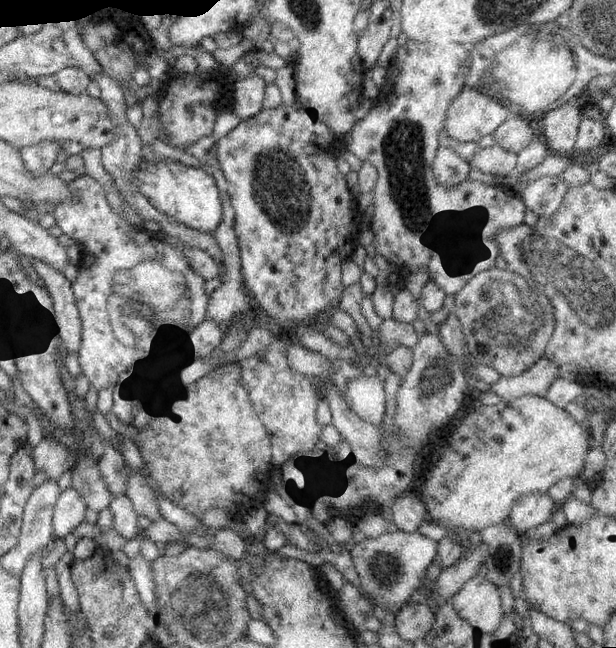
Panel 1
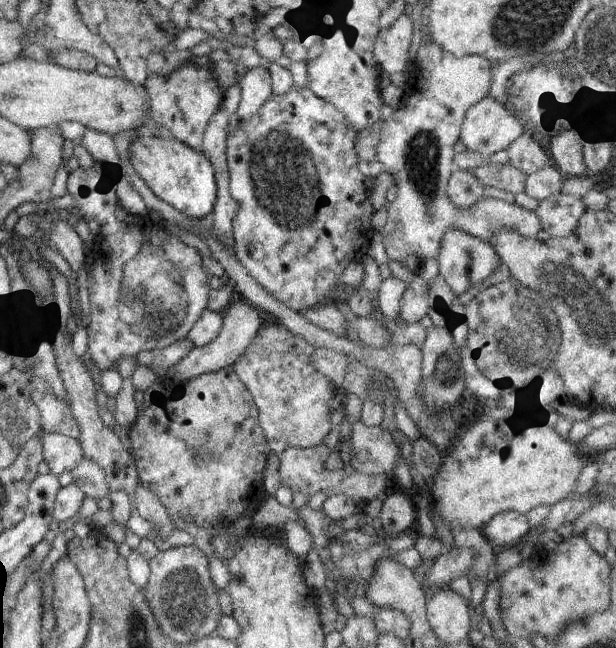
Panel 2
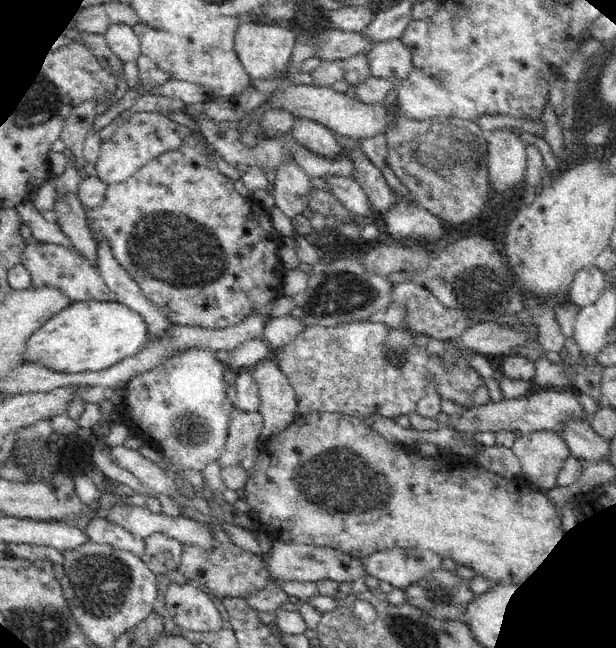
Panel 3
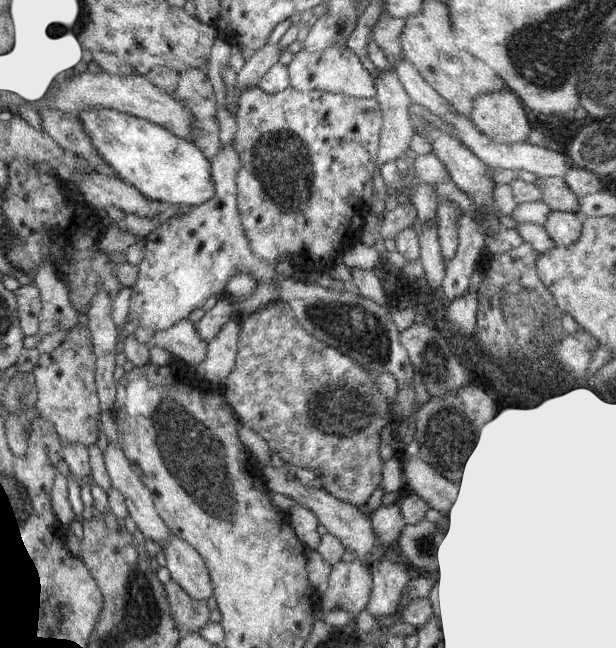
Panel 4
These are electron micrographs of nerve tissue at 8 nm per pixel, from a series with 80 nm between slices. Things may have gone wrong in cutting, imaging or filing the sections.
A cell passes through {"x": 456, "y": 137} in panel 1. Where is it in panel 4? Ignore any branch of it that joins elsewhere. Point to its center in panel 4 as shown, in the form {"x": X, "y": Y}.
{"x": 500, "y": 114}

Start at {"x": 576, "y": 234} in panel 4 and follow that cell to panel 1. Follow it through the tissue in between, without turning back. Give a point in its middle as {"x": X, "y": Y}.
{"x": 545, "y": 196}

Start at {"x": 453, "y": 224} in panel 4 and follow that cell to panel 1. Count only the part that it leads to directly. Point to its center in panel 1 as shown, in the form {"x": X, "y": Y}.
{"x": 449, "y": 168}

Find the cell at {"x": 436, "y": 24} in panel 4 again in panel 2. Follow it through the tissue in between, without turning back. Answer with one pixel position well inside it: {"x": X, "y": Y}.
{"x": 416, "y": 147}

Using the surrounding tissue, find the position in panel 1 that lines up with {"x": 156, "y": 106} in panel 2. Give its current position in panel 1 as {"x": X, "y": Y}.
{"x": 148, "y": 124}

